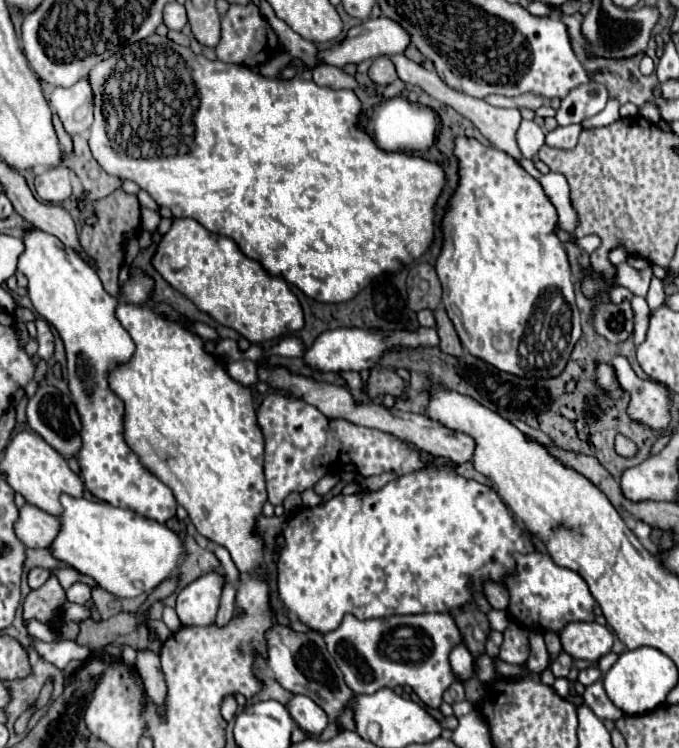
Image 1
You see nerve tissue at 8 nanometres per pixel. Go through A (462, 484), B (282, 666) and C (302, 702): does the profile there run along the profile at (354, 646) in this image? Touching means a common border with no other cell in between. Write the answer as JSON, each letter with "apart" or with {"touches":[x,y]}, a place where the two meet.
{"A":{"touches":[384,617]},"B":{"touches":[336,664]},"C":"apart"}

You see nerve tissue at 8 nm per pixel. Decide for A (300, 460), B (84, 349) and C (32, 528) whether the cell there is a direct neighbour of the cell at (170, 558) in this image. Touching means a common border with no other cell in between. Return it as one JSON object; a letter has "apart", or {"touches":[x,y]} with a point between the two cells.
{"A":"apart","B":{"touches":[132,510]},"C":{"touches":[56,533]}}

